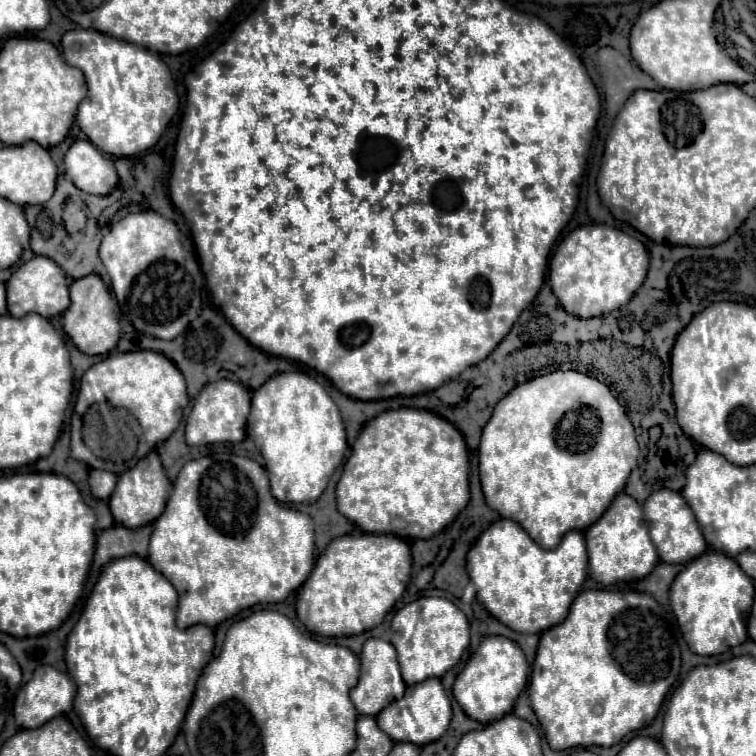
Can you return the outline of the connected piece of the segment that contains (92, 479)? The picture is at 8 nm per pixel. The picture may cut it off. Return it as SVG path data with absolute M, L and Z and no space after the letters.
M90 470L88 484L90 484L90 490L94 492L96 498L108 500L114 486L116 486L116 474L110 474L106 470Z

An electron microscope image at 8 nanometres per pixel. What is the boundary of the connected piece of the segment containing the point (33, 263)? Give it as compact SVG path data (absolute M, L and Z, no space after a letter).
M34 256L28 262L24 262L6 282L6 296L8 296L8 312L16 318L26 316L30 312L50 318L62 314L66 306L70 306L68 278L60 270L60 266L56 266L56 262L48 256Z

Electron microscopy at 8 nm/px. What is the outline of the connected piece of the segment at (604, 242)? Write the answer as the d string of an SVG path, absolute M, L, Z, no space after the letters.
M586 224L570 232L550 260L550 284L566 312L594 318L618 310L642 286L648 272L648 250L634 236L606 224Z

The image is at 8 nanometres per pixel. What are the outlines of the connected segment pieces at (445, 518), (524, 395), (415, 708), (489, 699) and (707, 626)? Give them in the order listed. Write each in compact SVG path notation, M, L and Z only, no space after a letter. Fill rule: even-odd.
M418 408L386 410L358 434L336 484L338 512L372 534L432 538L468 504L468 448L456 426Z
M556 370L518 384L494 406L478 446L482 492L486 504L502 518L518 522L538 546L554 548L566 532L586 530L602 516L612 498L624 490L638 452L632 422L608 386L576 370Z
M428 678L426 682L408 686L406 696L386 706L386 710L382 710L382 714L376 716L376 722L378 726L382 726L382 730L386 730L386 734L390 734L394 742L416 740L418 746L424 746L428 742L438 740L448 730L450 718L452 718L452 706L450 706L450 700L446 698L446 692L440 680ZM414 720L416 720L416 726L414 726Z
M488 636L480 642L478 650L470 656L464 670L454 680L452 692L470 718L490 724L494 718L502 718L512 710L518 694L528 682L528 670L528 660L516 642L504 636Z
M714 550L688 562L670 586L670 604L678 626L682 626L682 636L690 650L700 656L722 654L730 646L738 646L748 638L746 618L752 602L752 578L742 574L742 568L734 558Z

